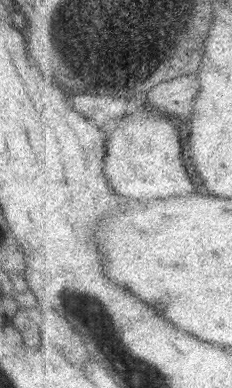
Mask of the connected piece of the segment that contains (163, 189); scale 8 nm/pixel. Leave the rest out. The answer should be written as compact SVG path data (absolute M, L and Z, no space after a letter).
M160 114L148 118L130 116L120 122L110 138L110 162L106 174L110 174L110 180L120 194L138 200L162 200L198 192L184 161L182 134L170 118L162 118Z

